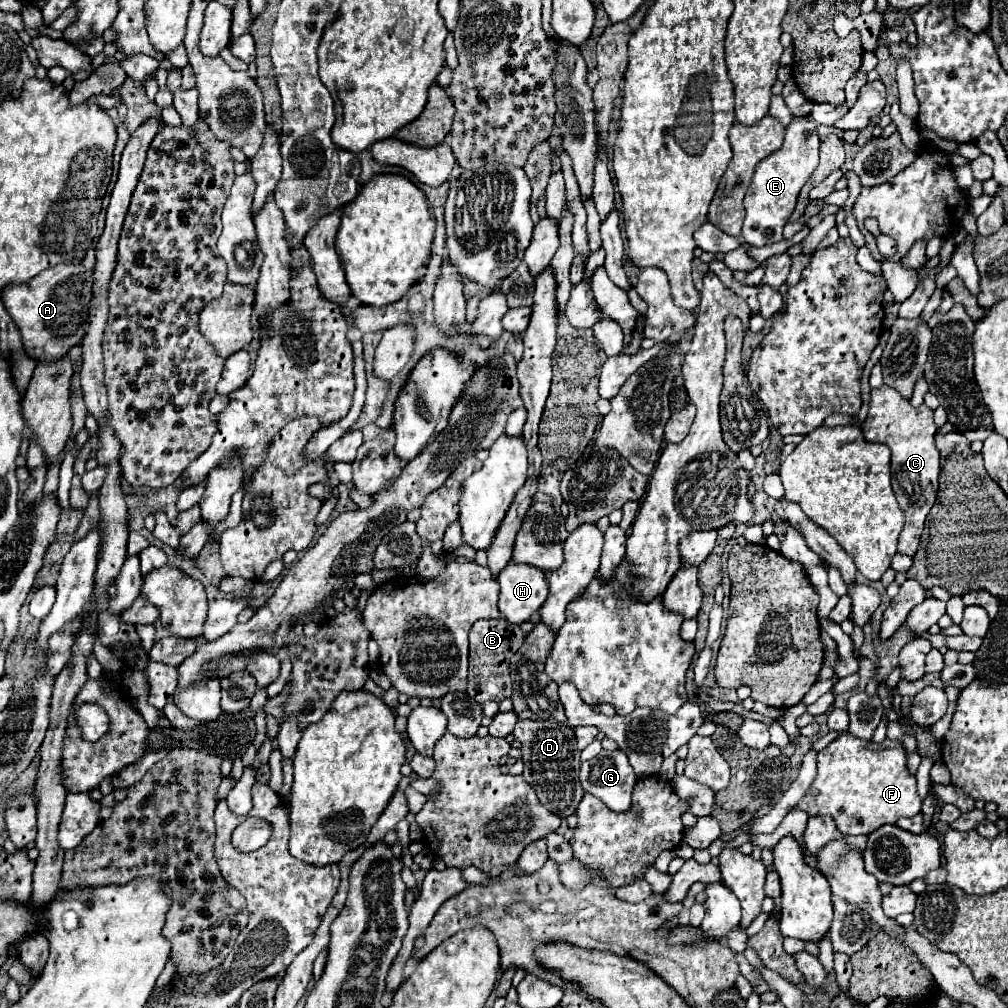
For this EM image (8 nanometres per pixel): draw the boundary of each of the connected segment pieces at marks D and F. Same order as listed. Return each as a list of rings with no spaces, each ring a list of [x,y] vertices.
[[[520,719],[518,725],[514,727],[514,737],[522,743],[522,761],[524,761],[522,775],[534,787],[540,803],[560,817],[572,815],[584,795],[584,789],[578,781],[580,751],[576,747],[574,729],[566,723]]]
[[[842,733],[816,759],[816,779],[794,809],[802,809],[810,817],[834,817],[842,835],[868,835],[886,823],[896,823],[900,817],[920,813],[922,799],[916,793],[916,779],[906,767],[906,751],[898,741],[884,739],[882,743],[868,743]]]

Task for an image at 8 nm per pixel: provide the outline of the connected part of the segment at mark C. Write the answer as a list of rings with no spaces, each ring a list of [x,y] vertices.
[[[882,385],[872,391],[870,411],[868,411],[866,421],[860,427],[866,441],[884,443],[892,451],[892,489],[906,517],[904,529],[898,539],[898,551],[914,557],[922,529],[924,529],[926,515],[932,509],[936,501],[936,491],[938,491],[940,453],[934,445],[936,425],[932,419],[932,411],[926,405],[920,405],[918,409],[912,407],[906,399],[900,397],[896,389]]]

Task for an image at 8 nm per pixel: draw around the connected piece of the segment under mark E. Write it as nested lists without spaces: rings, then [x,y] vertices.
[[[806,117],[792,119],[792,123],[786,127],[784,145],[776,153],[758,163],[750,189],[746,191],[744,197],[746,209],[746,219],[742,227],[744,243],[748,243],[750,247],[762,247],[782,241],[782,229],[796,207],[798,193],[818,167],[818,145],[820,137],[816,133],[816,125]]]

